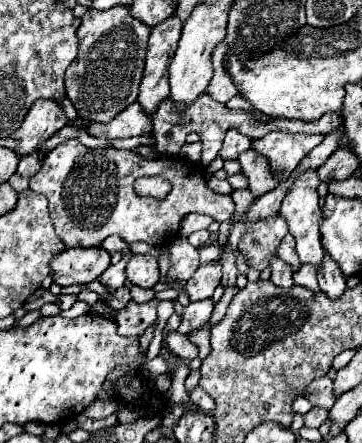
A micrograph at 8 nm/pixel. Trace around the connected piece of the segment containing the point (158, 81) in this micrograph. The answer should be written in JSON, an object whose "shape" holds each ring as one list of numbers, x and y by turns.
{"shape":[[171,16,151,30,151,36,147,42,145,74,143,74,139,98,137,98,137,102,147,114,153,114,159,102,169,96,167,64,175,54,175,48,181,36,181,26,183,24,179,22,179,18]]}

